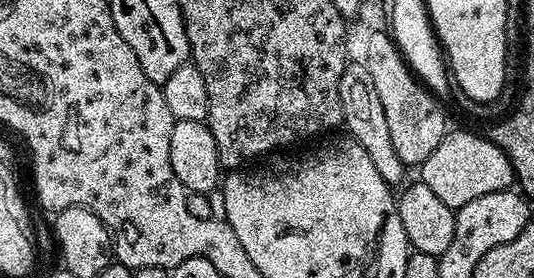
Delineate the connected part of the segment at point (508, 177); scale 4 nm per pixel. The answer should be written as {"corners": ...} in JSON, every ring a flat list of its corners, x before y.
{"corners":[[447,130,446,135,432,149,432,153,420,165,420,181,444,201,444,205,455,209,468,205,484,193,505,191,515,182,514,170,508,157,485,134,473,135,470,131]]}

